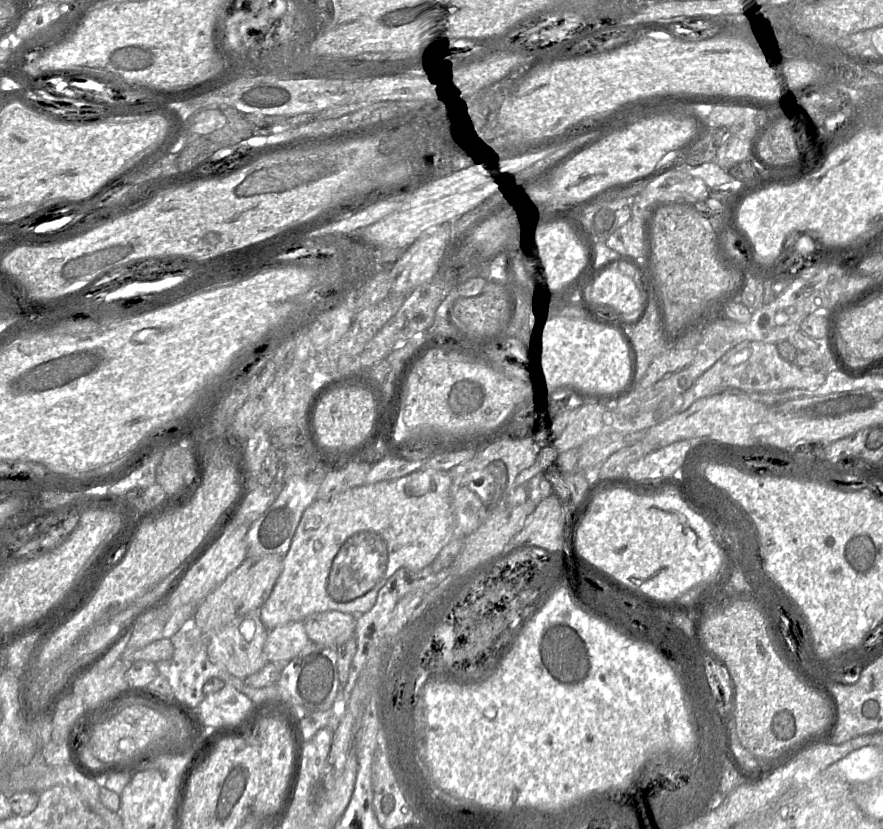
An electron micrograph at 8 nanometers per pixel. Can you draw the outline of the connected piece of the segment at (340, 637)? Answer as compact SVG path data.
M327 611L300 622L317 647L335 649L352 639L356 619L353 615L338 611Z

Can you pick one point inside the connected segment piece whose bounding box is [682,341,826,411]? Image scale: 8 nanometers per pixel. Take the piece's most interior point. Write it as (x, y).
(752, 366)

